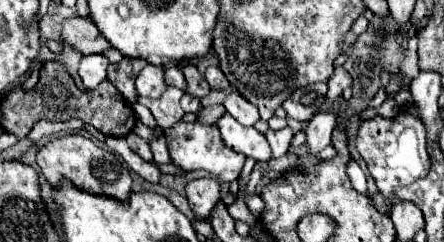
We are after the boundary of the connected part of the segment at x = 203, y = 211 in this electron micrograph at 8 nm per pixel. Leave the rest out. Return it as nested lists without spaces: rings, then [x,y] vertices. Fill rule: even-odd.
[[[216,177],[194,179],[186,185],[186,197],[194,215],[198,219],[206,219],[214,205],[220,201],[220,181]]]

